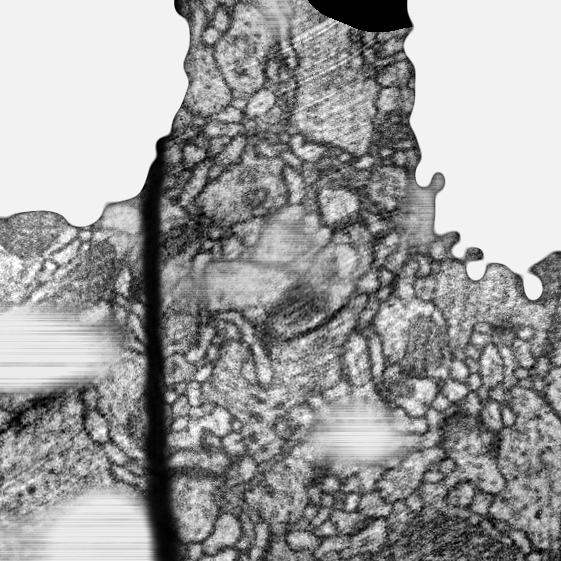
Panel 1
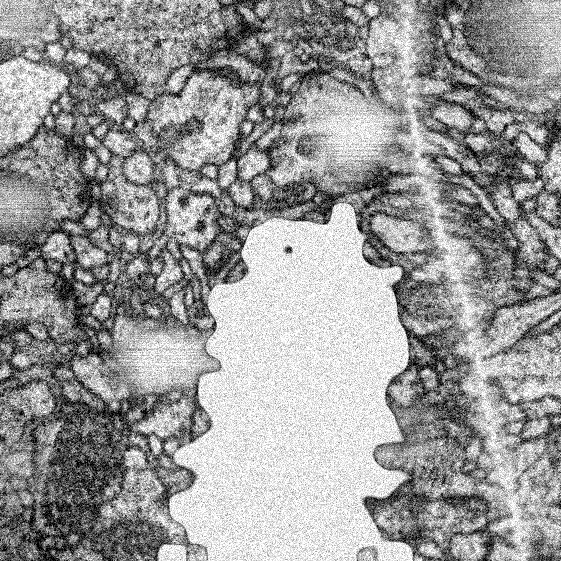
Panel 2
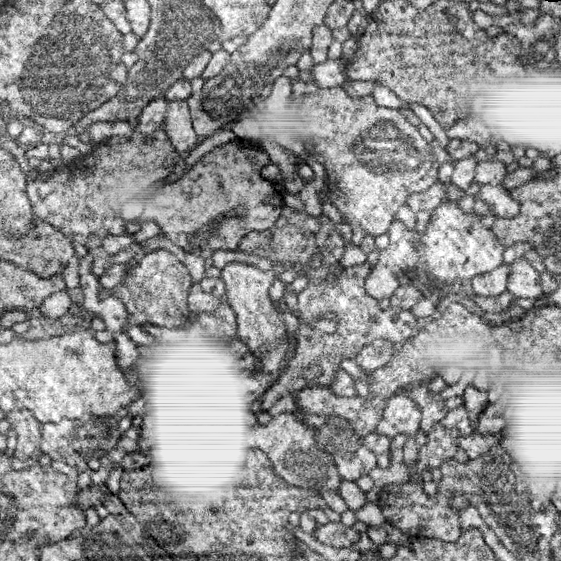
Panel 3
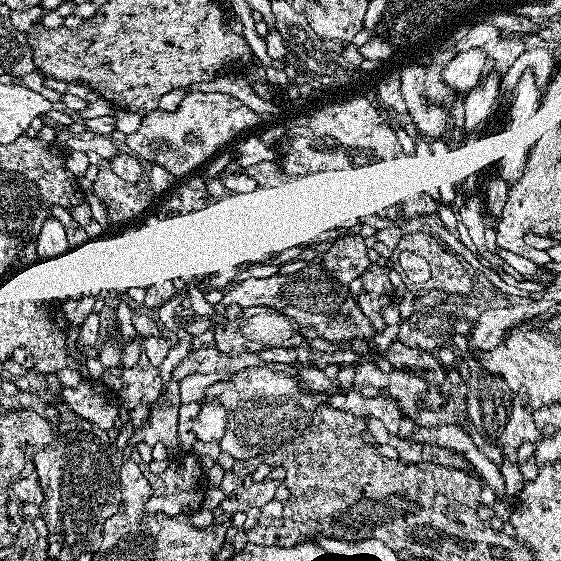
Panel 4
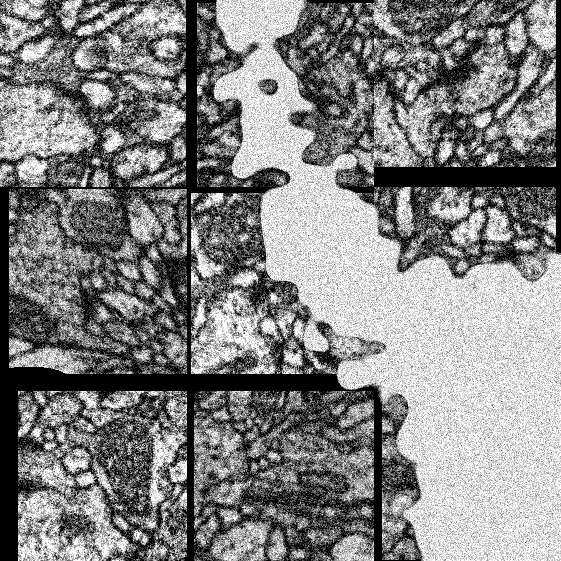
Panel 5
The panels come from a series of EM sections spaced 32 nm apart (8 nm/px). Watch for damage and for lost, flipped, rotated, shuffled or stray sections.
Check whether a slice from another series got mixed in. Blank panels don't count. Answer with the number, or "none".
none

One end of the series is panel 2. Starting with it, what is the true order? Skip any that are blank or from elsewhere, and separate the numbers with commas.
2, 4, 5, 1, 3

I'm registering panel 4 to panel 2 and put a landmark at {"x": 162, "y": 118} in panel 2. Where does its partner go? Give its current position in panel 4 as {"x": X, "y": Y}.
{"x": 154, "y": 131}

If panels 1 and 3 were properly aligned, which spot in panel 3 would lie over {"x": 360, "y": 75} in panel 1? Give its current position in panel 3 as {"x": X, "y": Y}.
{"x": 24, "y": 406}

